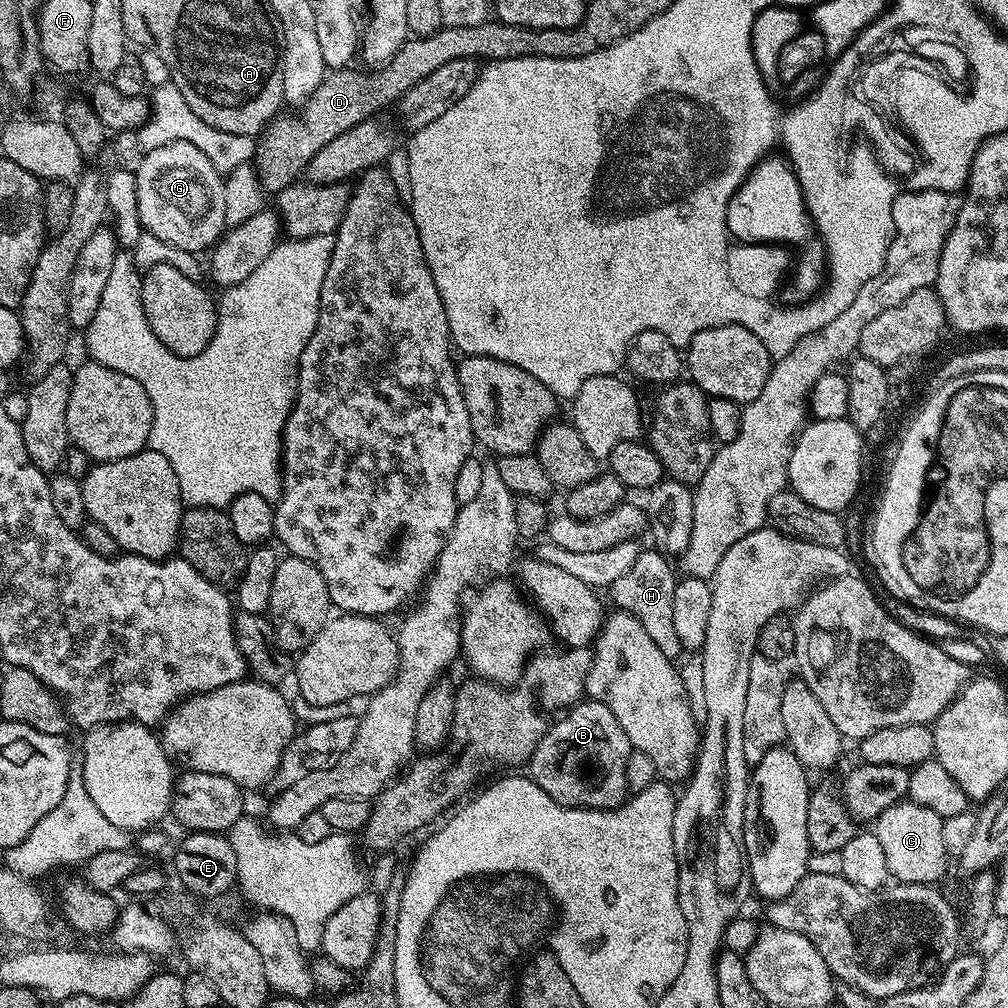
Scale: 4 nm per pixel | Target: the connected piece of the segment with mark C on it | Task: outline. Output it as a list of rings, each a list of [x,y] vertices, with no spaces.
[[[910,799],[899,800],[890,810],[882,810],[882,814],[874,821],[874,831],[882,851],[886,853],[888,875],[893,881],[901,884],[931,884],[939,885],[944,871],[948,868],[950,853],[942,843],[942,822],[944,817],[934,814],[934,810],[926,810],[926,806],[918,806]]]

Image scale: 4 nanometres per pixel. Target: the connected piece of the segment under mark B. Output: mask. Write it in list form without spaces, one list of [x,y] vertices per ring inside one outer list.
[[[585,699],[575,706],[567,709],[559,717],[557,724],[553,723],[542,739],[537,740],[536,749],[530,761],[530,778],[554,802],[558,802],[567,808],[618,808],[630,793],[626,782],[626,758],[634,751],[630,738],[626,738],[626,730],[618,726],[618,718],[610,714],[605,704],[596,700]]]

